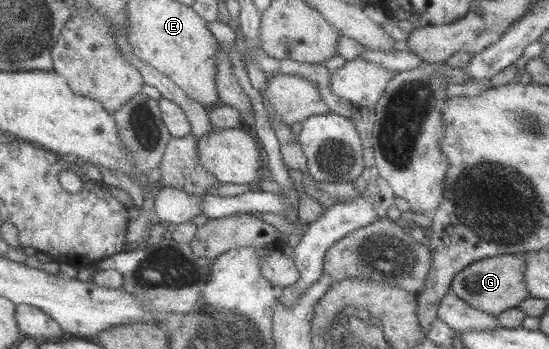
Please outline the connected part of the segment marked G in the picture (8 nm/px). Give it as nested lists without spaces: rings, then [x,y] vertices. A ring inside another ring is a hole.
[[[506,253],[494,257],[483,257],[474,263],[470,263],[465,269],[454,275],[450,291],[465,301],[470,307],[487,313],[498,315],[502,311],[516,308],[524,298],[528,298],[524,276],[524,254]]]

